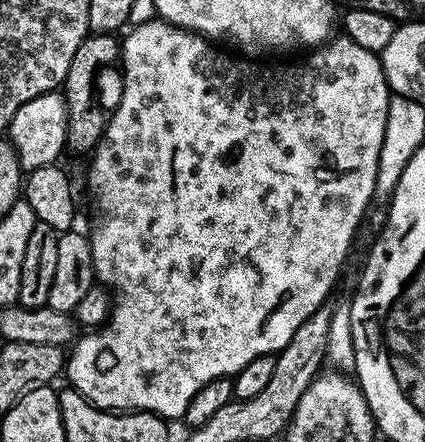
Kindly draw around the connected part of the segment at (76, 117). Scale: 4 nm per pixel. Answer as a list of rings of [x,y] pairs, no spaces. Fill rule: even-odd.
[[[90,33],[89,37],[79,44],[79,52],[75,52],[75,60],[71,60],[71,68],[67,72],[63,83],[63,93],[65,96],[66,112],[68,114],[68,141],[67,146],[71,151],[86,150],[92,151],[105,135],[107,125],[107,110],[97,106],[97,98],[93,95],[93,81],[97,78],[97,73],[104,66],[109,66],[118,61],[119,42],[113,34]]]

